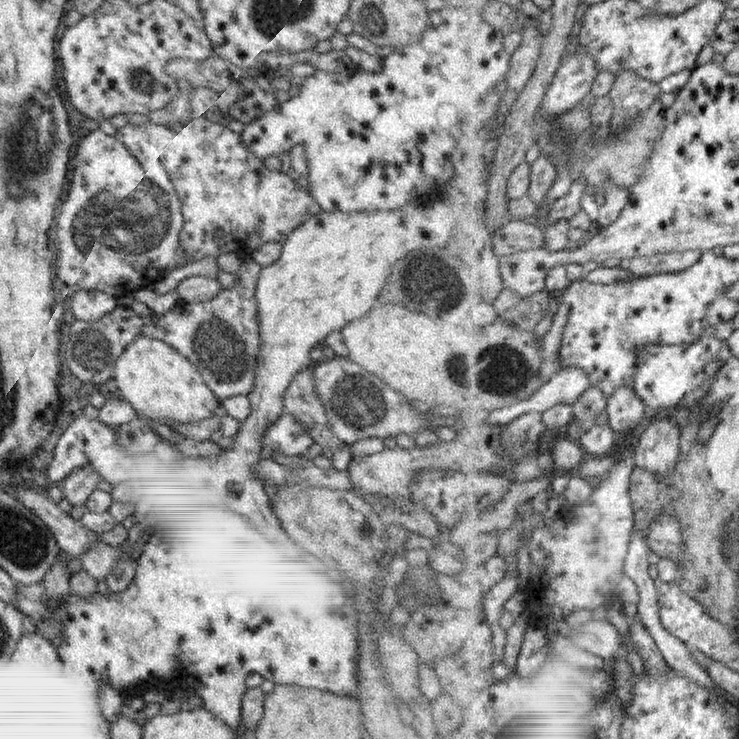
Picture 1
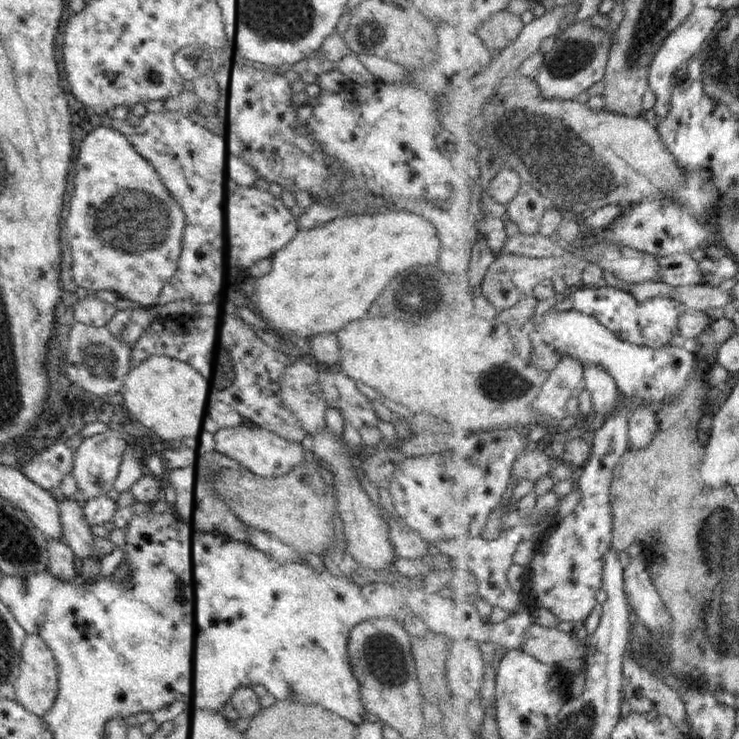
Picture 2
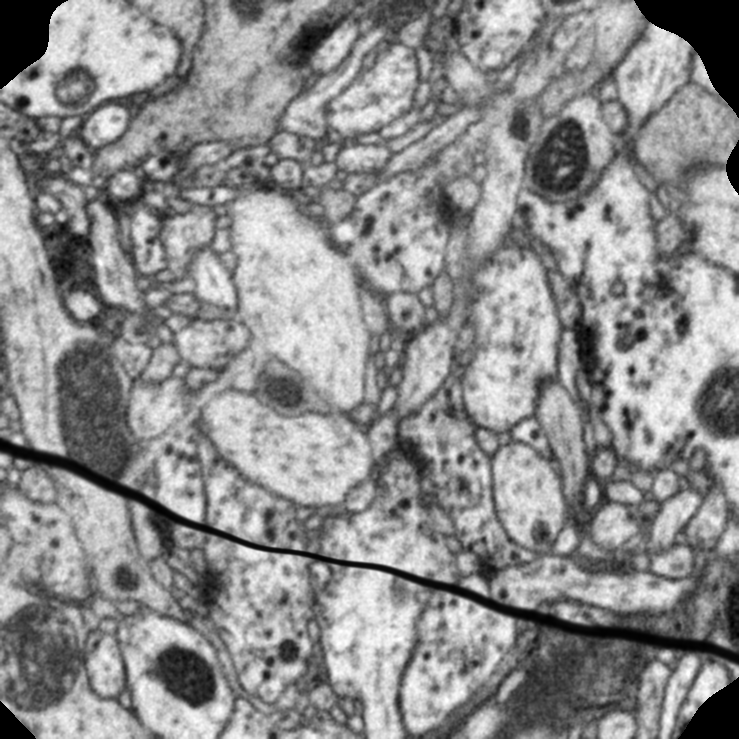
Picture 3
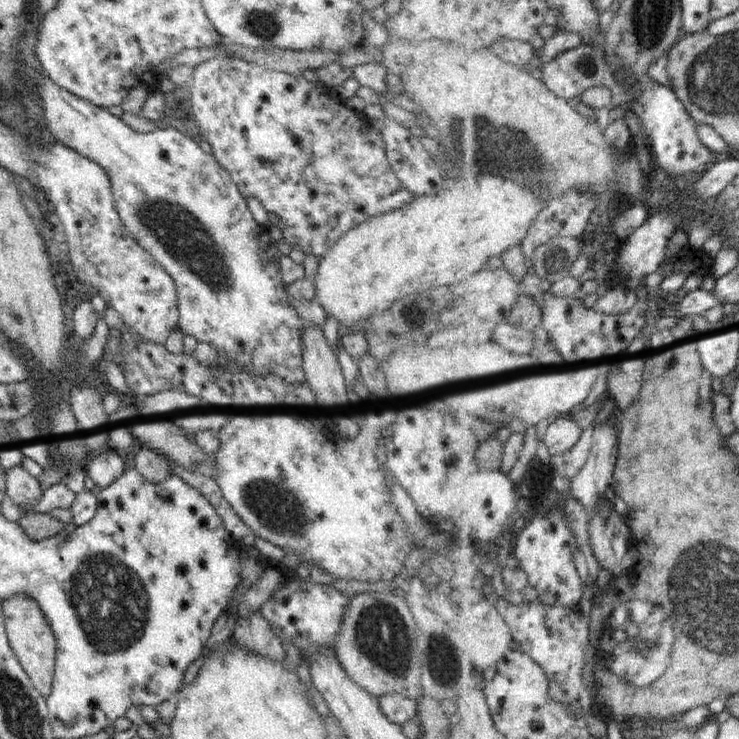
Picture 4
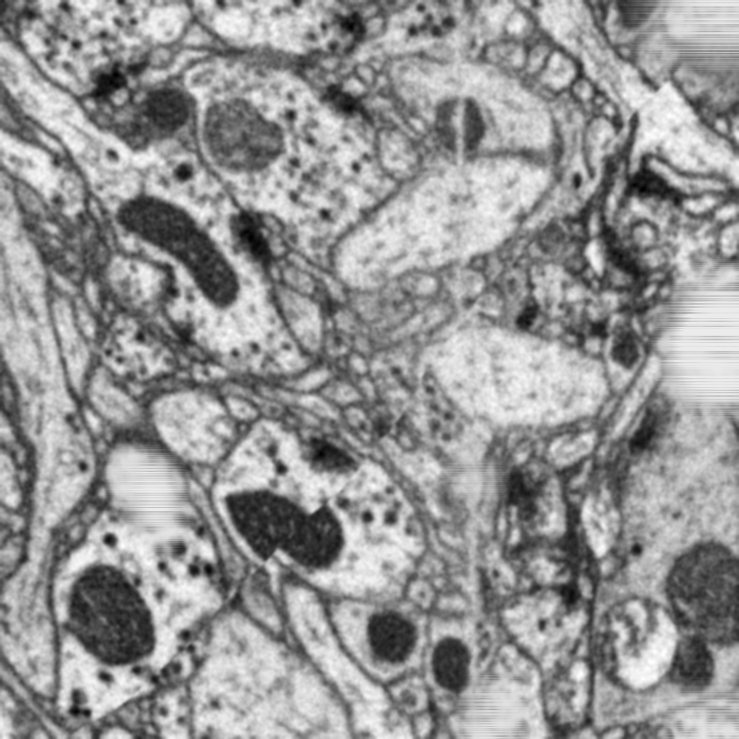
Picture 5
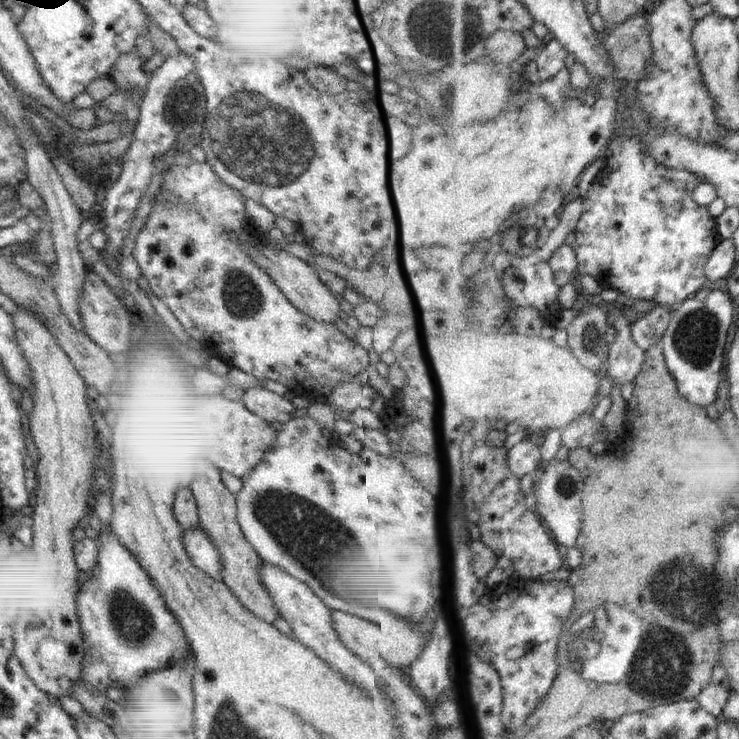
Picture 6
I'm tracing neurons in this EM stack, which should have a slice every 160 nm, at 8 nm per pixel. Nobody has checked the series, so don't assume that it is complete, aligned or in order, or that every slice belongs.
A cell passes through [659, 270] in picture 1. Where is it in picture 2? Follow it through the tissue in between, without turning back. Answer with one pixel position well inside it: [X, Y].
[683, 271]

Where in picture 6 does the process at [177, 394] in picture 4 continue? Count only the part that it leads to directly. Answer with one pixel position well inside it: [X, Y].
[223, 431]

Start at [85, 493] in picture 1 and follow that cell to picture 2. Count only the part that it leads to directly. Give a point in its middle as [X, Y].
[97, 461]

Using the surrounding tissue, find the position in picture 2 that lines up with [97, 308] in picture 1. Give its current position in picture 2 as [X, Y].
[99, 317]

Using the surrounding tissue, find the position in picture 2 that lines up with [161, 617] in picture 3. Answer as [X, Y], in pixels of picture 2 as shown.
[324, 38]

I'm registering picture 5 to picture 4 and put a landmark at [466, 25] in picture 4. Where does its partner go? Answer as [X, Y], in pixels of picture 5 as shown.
[458, 25]

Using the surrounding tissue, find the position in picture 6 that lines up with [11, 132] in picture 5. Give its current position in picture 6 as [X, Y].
[23, 134]

